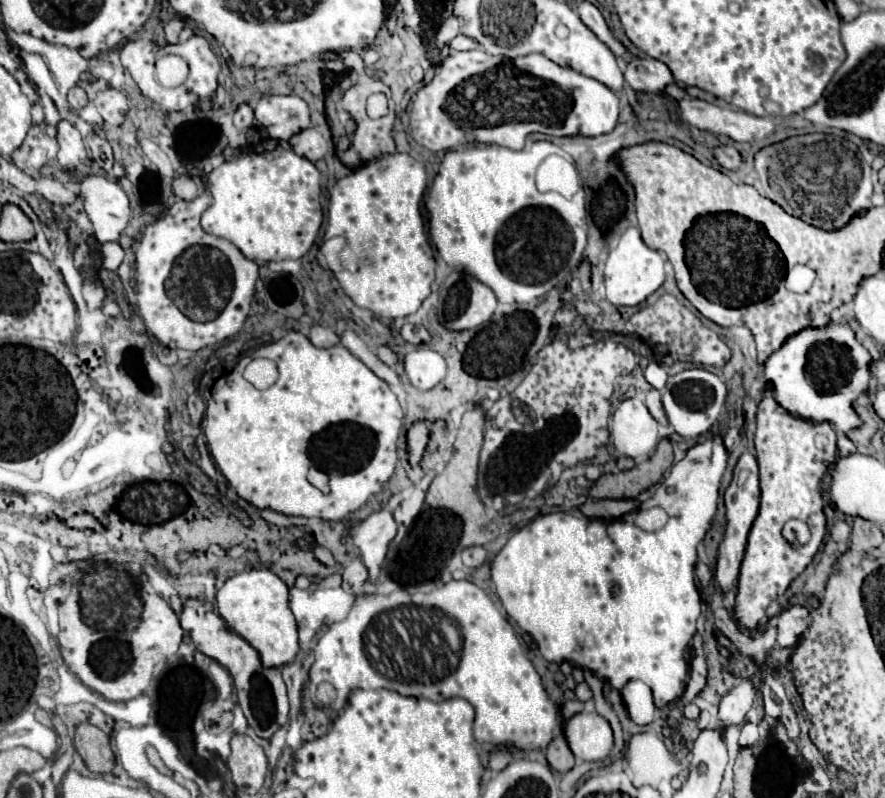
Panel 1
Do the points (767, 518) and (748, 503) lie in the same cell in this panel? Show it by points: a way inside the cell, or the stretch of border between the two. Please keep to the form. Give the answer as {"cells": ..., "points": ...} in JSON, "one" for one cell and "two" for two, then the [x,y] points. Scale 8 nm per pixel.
{"cells":"two","points":[[735,587],[745,548],[747,547],[749,530],[751,530],[753,522],[757,517],[761,499],[758,462],[753,451]]}

